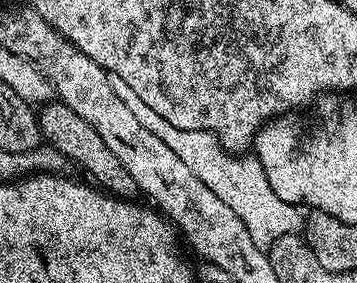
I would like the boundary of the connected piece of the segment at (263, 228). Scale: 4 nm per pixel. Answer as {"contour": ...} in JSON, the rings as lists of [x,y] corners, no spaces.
{"contour":[[[111,76],[111,85],[113,90],[117,90],[117,98],[121,98],[121,102],[133,110],[137,122],[141,122],[145,130],[153,130],[153,134],[157,134],[157,138],[161,138],[165,146],[169,146],[169,150],[173,150],[173,154],[177,154],[177,158],[181,158],[181,162],[185,162],[185,166],[189,166],[189,170],[193,170],[193,174],[197,174],[197,178],[201,178],[201,182],[205,182],[205,186],[209,186],[209,190],[213,190],[213,194],[217,194],[217,198],[221,198],[221,202],[225,202],[225,206],[229,206],[229,210],[233,210],[241,222],[245,222],[245,230],[249,230],[253,242],[257,242],[259,248],[270,249],[277,238],[294,236],[300,231],[300,209],[277,198],[273,186],[269,186],[269,178],[265,178],[261,162],[254,154],[228,152],[212,132],[177,130],[177,126],[169,126],[169,122],[165,122],[157,110],[145,106],[129,82],[121,82],[121,78]]]}

